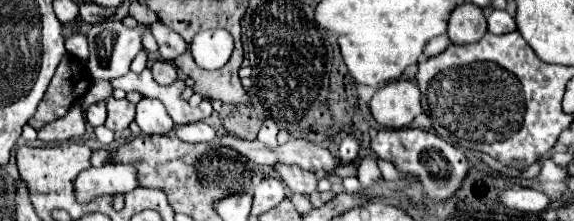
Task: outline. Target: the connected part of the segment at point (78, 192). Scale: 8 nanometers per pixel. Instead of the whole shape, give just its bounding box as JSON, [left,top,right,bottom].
[75,163,139,203]

